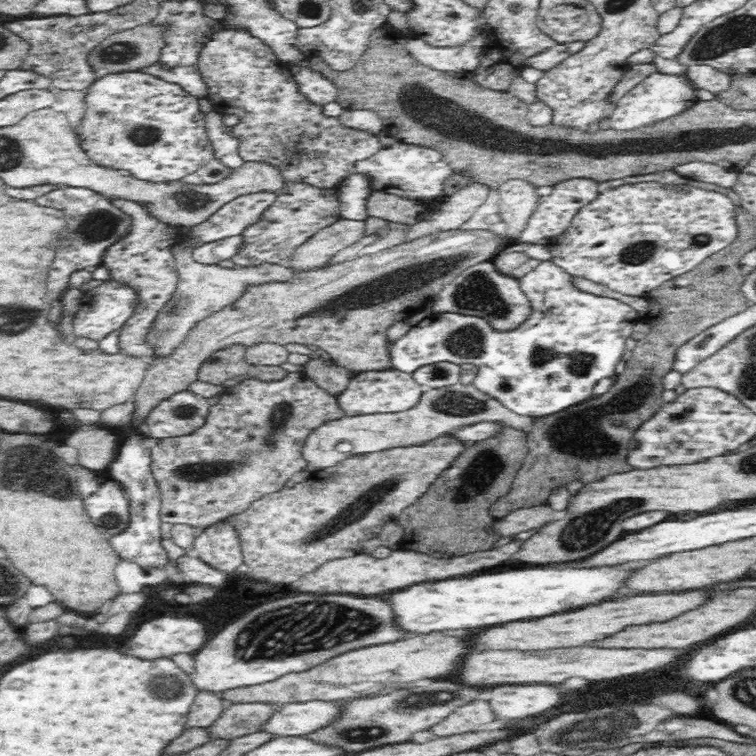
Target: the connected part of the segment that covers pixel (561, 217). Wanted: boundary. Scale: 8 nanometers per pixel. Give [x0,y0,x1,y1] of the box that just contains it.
[520,179,598,244]

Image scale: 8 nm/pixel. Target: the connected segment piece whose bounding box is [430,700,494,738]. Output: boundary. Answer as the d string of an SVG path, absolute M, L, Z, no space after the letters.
M474 700L474 702L468 702L460 708L456 708L448 718L434 724L430 728L430 734L444 738L444 736L452 736L452 734L480 732L480 730L486 730L486 724L492 724L492 720L494 718L490 714L490 706L482 700Z

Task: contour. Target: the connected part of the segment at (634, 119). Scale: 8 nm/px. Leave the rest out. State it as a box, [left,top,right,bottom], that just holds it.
[610,71,697,130]

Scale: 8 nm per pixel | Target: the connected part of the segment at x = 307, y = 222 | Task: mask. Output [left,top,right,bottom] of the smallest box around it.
[230,181,341,267]

